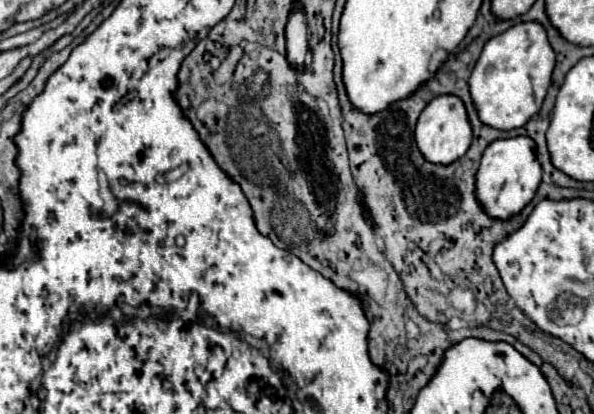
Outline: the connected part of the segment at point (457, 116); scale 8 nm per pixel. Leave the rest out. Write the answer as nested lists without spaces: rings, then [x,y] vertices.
[[[456,96],[434,98],[422,110],[416,130],[414,130],[414,138],[416,138],[416,146],[422,152],[422,156],[432,164],[446,166],[446,164],[456,162],[460,156],[464,156],[466,150],[470,148],[470,142],[472,142],[472,128],[470,128],[468,114],[466,114],[462,100]]]

